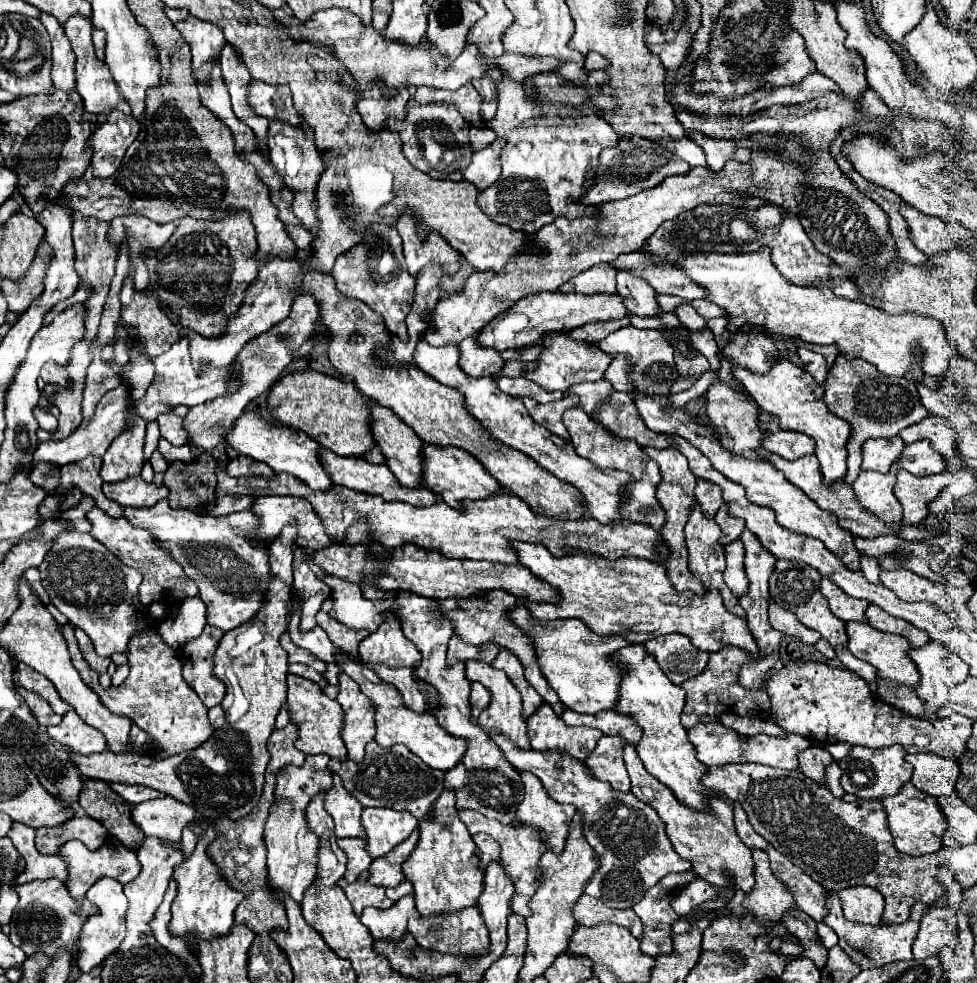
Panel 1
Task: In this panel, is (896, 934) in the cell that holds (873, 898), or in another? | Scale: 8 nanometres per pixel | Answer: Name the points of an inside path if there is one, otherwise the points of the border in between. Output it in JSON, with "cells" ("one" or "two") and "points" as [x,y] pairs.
{"cells":"two","points":[[837,893],[846,920],[858,924],[882,925],[883,923]]}

